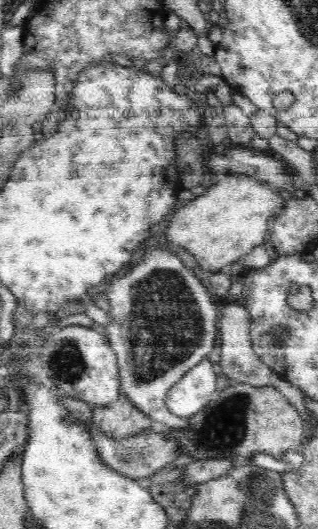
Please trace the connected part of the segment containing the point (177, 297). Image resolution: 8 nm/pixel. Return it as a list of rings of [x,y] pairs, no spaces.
[[[145,246],[139,250],[141,262],[119,278],[104,283],[106,300],[109,300],[110,321],[103,325],[103,332],[116,356],[122,392],[143,415],[149,416],[154,426],[187,428],[188,418],[181,418],[169,412],[166,396],[169,390],[183,378],[197,363],[205,360],[215,346],[217,318],[219,313],[209,291],[190,268],[179,259],[178,254],[162,247]]]

